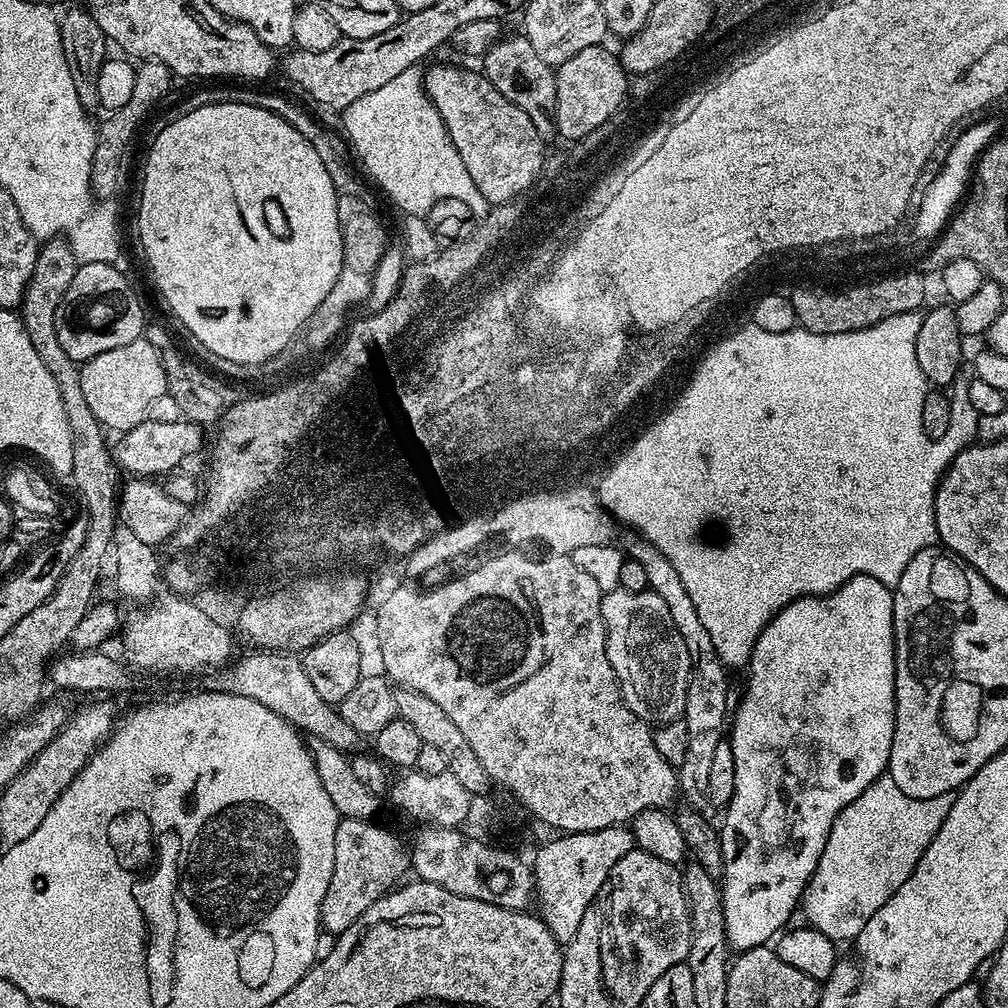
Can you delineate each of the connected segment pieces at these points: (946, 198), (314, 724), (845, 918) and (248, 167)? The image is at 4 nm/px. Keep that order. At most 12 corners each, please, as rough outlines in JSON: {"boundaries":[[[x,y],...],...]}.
{"boundaries":[[[988,118],[955,140],[916,204],[914,232],[932,240],[967,193],[976,161],[999,137]],[[263,652],[207,673],[334,749],[362,738],[292,654]],[[885,774],[832,823],[802,906],[855,941],[916,869],[953,793]],[[258,106],[153,138],[140,244],[188,327],[277,352],[342,270],[318,150]]]}

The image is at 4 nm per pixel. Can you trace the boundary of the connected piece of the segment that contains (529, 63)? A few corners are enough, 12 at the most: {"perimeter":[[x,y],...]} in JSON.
{"perimeter":[[522,34],[482,57],[482,75],[544,128],[556,118],[553,65]]}

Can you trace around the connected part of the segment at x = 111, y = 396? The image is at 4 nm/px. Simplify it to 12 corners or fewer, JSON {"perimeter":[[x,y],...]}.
{"perimeter":[[141,338],[80,368],[90,410],[123,434],[169,395]]}

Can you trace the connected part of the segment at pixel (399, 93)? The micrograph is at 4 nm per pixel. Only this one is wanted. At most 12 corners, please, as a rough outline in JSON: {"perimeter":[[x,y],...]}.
{"perimeter":[[407,68],[341,116],[403,215],[490,210]]}

